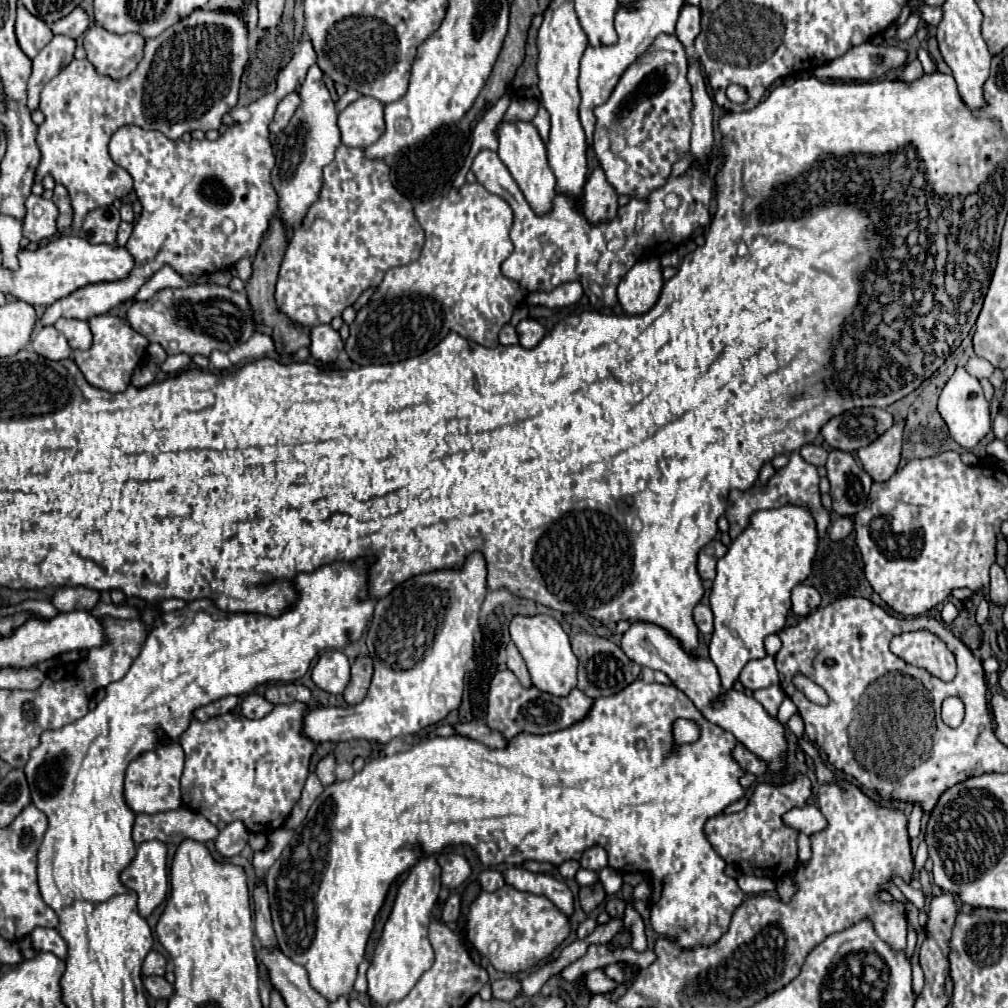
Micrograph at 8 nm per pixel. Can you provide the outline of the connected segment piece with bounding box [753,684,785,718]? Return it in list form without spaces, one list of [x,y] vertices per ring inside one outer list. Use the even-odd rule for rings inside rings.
[[[773,684],[773,686],[769,686],[769,688],[755,690],[755,692],[753,692],[753,698],[769,712],[769,716],[777,718],[777,710],[779,710],[783,698],[785,698],[785,692],[783,692],[777,684]]]

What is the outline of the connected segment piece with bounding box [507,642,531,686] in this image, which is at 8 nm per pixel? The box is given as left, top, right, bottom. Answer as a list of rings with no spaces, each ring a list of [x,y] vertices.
[[[513,642],[507,644],[507,668],[509,668],[525,686],[531,684],[531,678],[529,678],[527,666],[525,666],[525,660],[523,660],[523,656],[519,654],[519,650],[515,648]]]

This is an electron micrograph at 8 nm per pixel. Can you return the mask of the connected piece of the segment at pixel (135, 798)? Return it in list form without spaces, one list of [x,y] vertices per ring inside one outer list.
[[[167,742],[159,746],[157,750],[141,754],[137,760],[133,760],[125,774],[125,802],[127,806],[139,814],[157,814],[167,810],[179,810],[181,808],[181,790],[179,790],[179,778],[183,772],[183,750],[179,742]]]

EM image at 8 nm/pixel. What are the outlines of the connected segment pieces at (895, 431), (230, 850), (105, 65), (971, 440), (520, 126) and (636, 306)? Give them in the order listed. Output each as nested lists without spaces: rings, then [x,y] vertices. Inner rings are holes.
[[[895,424],[879,436],[873,444],[867,448],[861,448],[857,452],[865,472],[875,480],[875,482],[885,482],[893,476],[893,472],[899,466],[899,456],[901,456],[901,434],[903,434],[903,424]]]
[[[233,820],[229,822],[217,836],[217,852],[223,856],[235,856],[239,854],[249,838],[249,830],[245,828],[245,824],[241,820]]]
[[[95,24],[87,30],[83,46],[97,72],[113,80],[127,78],[143,58],[145,38],[137,32],[113,34]]]
[[[959,366],[955,370],[955,374],[949,378],[949,382],[945,384],[941,396],[939,396],[939,404],[937,410],[941,414],[941,418],[945,420],[951,438],[971,450],[977,446],[977,442],[991,430],[991,418],[989,418],[989,402],[983,396],[983,388],[979,384],[977,378],[973,378],[971,374],[967,374],[967,370],[963,366]]]
[[[517,122],[517,124],[501,124],[499,126],[499,158],[503,164],[509,168],[511,176],[519,184],[525,200],[533,208],[535,214],[543,216],[551,212],[553,208],[553,198],[555,198],[555,186],[557,182],[553,180],[553,172],[547,164],[547,152],[541,136],[533,128],[531,122]]]
[[[641,258],[619,282],[617,298],[627,314],[641,314],[653,308],[663,288],[659,258]]]

